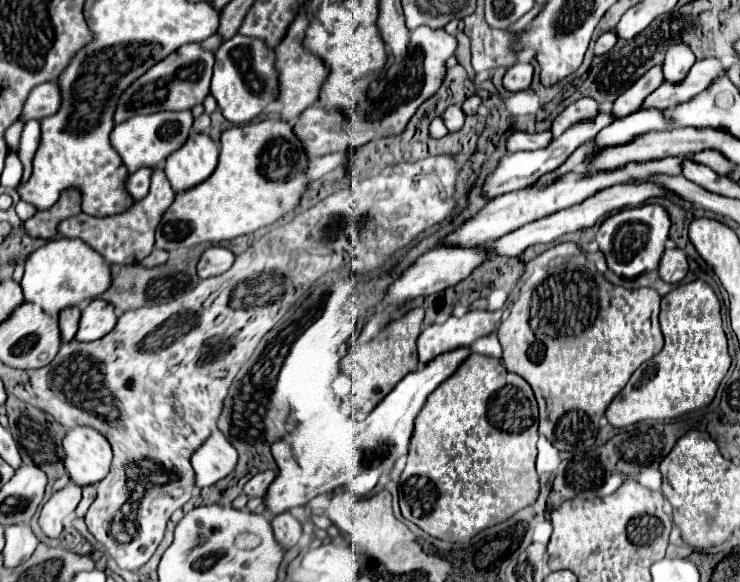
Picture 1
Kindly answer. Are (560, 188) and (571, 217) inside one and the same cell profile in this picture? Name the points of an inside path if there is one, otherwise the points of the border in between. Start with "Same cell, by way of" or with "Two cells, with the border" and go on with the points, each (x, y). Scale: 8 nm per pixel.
Two cells, with the border (518, 229), (530, 222), (550, 216), (554, 212), (581, 204), (590, 196), (596, 194), (596, 192), (617, 185)

